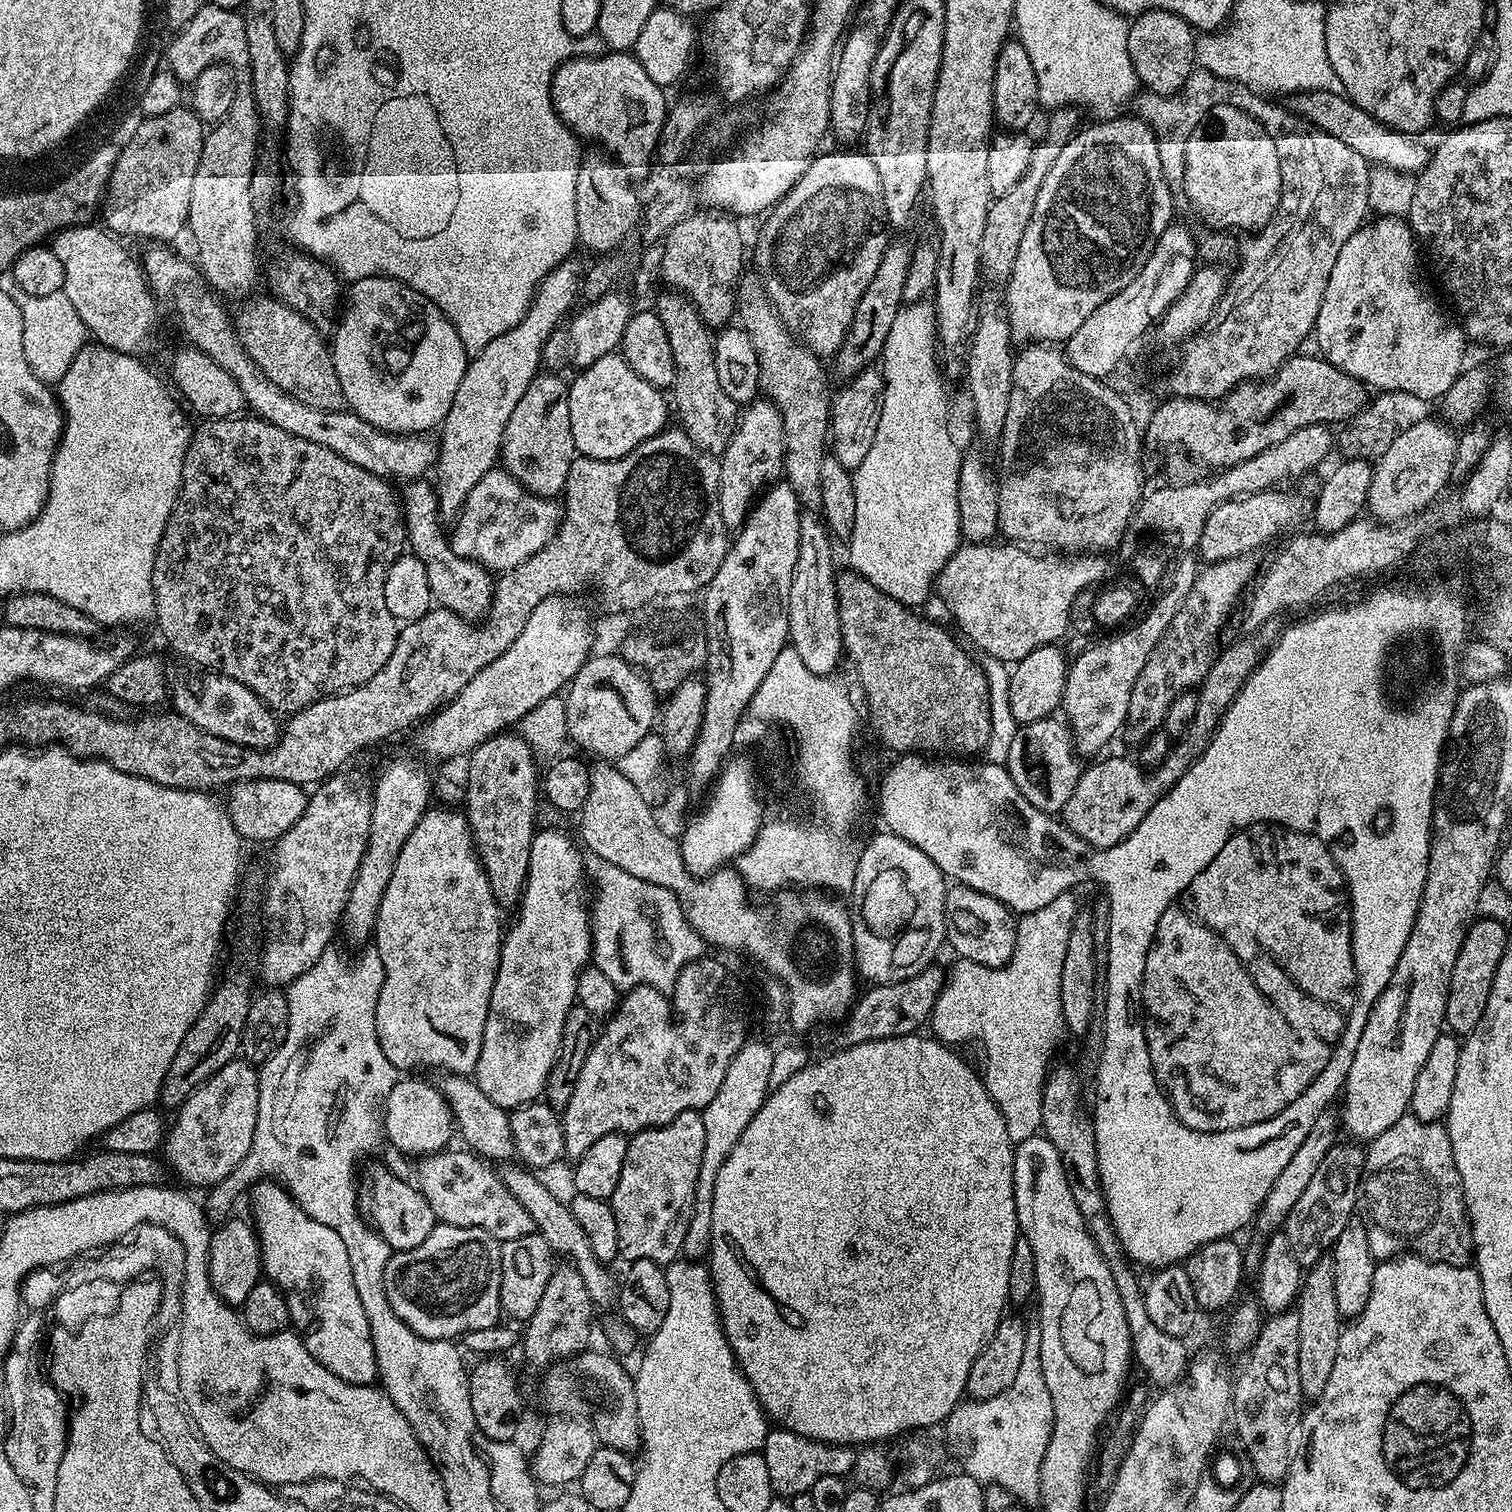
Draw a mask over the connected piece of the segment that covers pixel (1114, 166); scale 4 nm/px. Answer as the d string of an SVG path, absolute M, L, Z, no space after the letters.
M1121 115L1114 120L1102 120L1092 122L1092 125L1081 127L1071 140L1062 146L1062 154L1054 158L1054 166L1050 166L1050 174L1046 174L1046 182L1042 182L1042 190L1038 190L1038 202L1034 202L1034 214L1030 214L1030 226L1026 226L1026 234L1022 234L1022 246L1018 246L1018 258L1014 258L1012 273L1006 278L1008 284L1008 304L1006 303L1006 315L1008 325L1012 328L1012 338L1016 342L1066 342L1114 294L1118 294L1127 286L1130 281L1137 276L1146 266L1146 258L1154 250L1158 238L1173 223L1172 216L1172 192L1173 185L1169 184L1168 177L1158 158L1158 142L1152 133L1152 127L1145 120L1137 118L1135 115Z

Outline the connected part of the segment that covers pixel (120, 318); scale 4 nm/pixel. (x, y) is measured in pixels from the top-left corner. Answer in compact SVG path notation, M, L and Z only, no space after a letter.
M95 223L75 224L72 228L64 228L61 232L51 237L50 247L62 262L64 271L63 291L70 298L71 305L78 310L88 328L88 335L95 343L105 344L119 352L133 354L143 353L147 346L152 331L156 328L157 301L154 299L151 288L148 287L148 277L145 276L143 267L123 248L121 241L103 226Z

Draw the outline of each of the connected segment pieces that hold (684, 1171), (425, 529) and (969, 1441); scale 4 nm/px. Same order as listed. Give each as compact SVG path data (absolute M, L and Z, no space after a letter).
M683 1112L662 1126L643 1128L629 1139L626 1162L622 1162L622 1174L610 1201L614 1222L618 1222L618 1250L625 1261L649 1260L667 1266L683 1253L686 1226L694 1202L694 1186L698 1182L705 1146L706 1126L702 1126L700 1112Z
M427 479L407 481L403 488L402 511L406 540L410 545L411 555L417 556L426 566L426 578L430 578L433 601L441 608L449 608L463 620L483 621L492 606L493 577L482 565L454 554L446 528L440 525L440 497Z
M1039 1317L1027 1321L1025 1349L1014 1383L994 1398L967 1399L956 1405L946 1421L949 1436L966 1444L965 1475L980 1483L996 1484L1010 1492L1025 1507L1040 1504L1041 1464L1053 1433L1053 1398L1041 1366L1042 1330Z

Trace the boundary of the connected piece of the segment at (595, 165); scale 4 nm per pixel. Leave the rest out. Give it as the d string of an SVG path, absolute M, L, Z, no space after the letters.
M603 150L585 151L580 157L578 170L578 191L574 194L574 219L578 221L576 239L585 244L593 254L613 252L625 239L633 235L632 228L639 229L642 224L642 200L636 197L632 189L629 169L621 167L620 163Z

